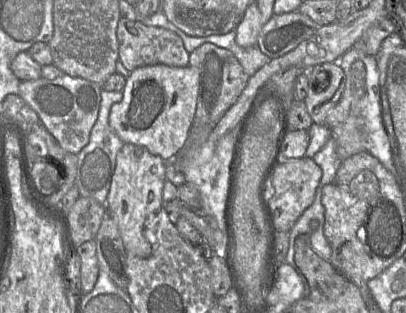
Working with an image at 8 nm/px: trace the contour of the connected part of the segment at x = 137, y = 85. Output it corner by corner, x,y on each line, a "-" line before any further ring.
158,64
136,68
126,79
123,99
111,107
109,125
124,143
144,147
164,161
174,159
189,137
199,88
199,70
190,65
174,67

